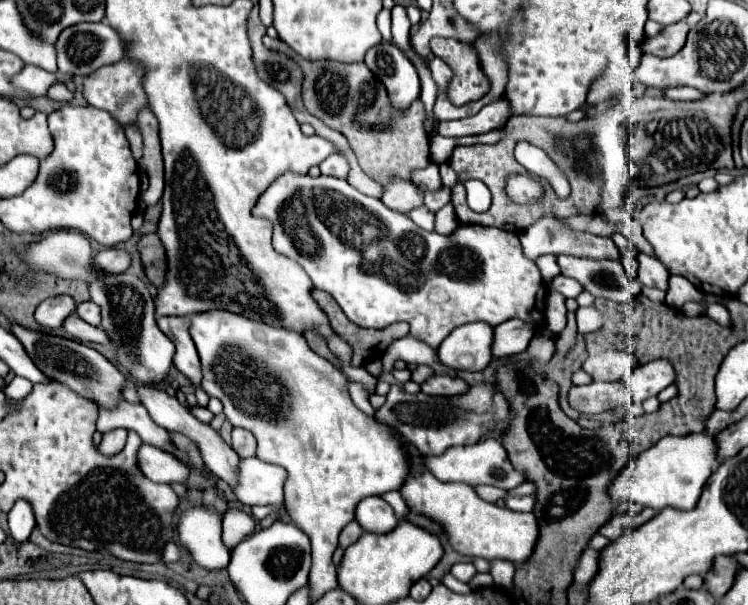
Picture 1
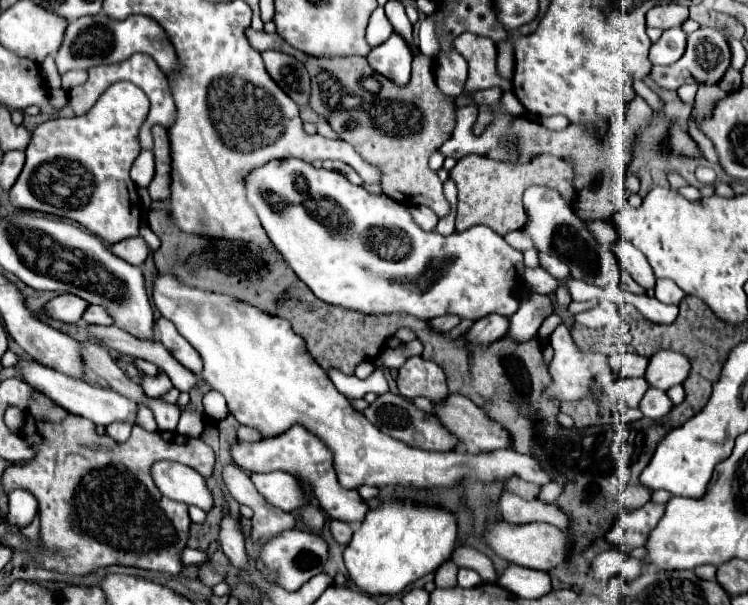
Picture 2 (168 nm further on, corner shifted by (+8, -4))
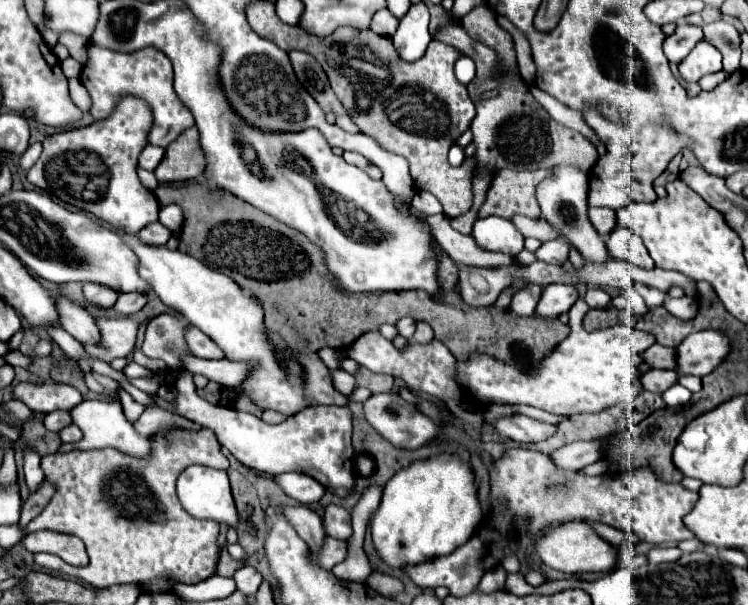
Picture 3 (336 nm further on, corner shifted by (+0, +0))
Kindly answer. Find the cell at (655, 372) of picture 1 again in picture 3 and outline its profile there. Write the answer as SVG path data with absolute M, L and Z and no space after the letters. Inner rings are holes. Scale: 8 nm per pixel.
M698 331L688 335L678 347L678 373L704 377L712 373L732 351L732 341L724 331Z

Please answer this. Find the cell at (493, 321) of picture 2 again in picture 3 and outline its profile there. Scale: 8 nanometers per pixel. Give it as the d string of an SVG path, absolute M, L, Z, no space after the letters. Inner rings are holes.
M528 283L526 287L522 287L522 289L514 295L510 309L516 311L518 315L524 315L524 317L526 317L526 315L532 315L534 309L536 309L536 303L538 303L538 299L540 299L540 295L542 295L542 285Z

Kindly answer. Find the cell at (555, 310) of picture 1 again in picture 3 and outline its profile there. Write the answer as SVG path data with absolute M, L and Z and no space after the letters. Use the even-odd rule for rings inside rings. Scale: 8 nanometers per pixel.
M578 299L570 309L570 329L572 333L558 343L542 361L536 375L522 373L516 365L500 363L486 353L472 353L466 361L458 361L454 367L454 381L462 391L470 391L476 401L470 405L532 405L554 415L576 415L576 413L596 413L618 403L630 403L638 397L640 385L640 365L644 363L644 351L656 343L654 335L618 323L608 329L598 329L588 333L582 327L582 319L588 305Z

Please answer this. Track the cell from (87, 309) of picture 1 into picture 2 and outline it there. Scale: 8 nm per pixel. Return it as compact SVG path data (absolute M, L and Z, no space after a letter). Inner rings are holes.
M88 305L88 311L84 311L82 321L90 323L90 325L110 325L112 323L110 315L98 305Z

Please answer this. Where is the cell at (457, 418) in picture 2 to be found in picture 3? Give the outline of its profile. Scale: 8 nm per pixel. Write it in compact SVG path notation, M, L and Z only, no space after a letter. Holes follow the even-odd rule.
M510 415L510 417L502 417L498 421L492 423L496 427L496 431L504 437L514 439L516 443L538 443L544 439L550 439L556 433L556 425L544 423L544 421L536 421L524 415Z

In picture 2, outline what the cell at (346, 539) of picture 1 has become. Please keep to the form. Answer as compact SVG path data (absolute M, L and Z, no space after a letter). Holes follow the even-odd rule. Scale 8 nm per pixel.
M332 521L332 523L330 523L330 531L332 531L332 537L334 537L340 545L348 545L350 539L352 539L354 527L352 527L350 523L344 523L344 521Z

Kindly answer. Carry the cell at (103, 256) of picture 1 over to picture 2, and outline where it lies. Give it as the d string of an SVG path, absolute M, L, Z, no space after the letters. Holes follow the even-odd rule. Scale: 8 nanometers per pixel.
M130 237L130 239L124 239L116 245L110 247L110 251L120 257L120 259L126 259L126 263L132 263L132 265L142 265L144 259L148 257L148 245L144 239L140 237Z

